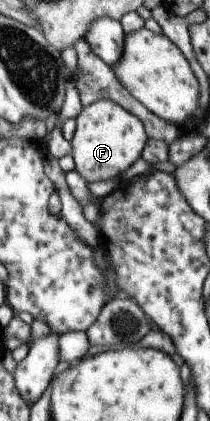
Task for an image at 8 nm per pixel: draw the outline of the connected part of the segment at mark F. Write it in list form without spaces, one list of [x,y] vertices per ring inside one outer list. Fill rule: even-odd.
[[[100,99],[82,107],[74,117],[75,130],[70,140],[70,155],[74,171],[86,183],[107,181],[121,175],[140,157],[146,136],[140,119],[108,99]]]

